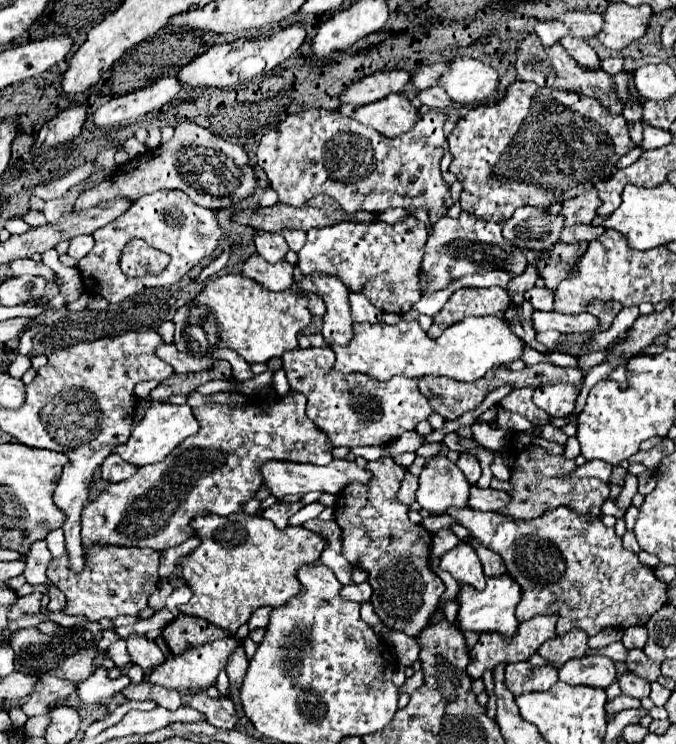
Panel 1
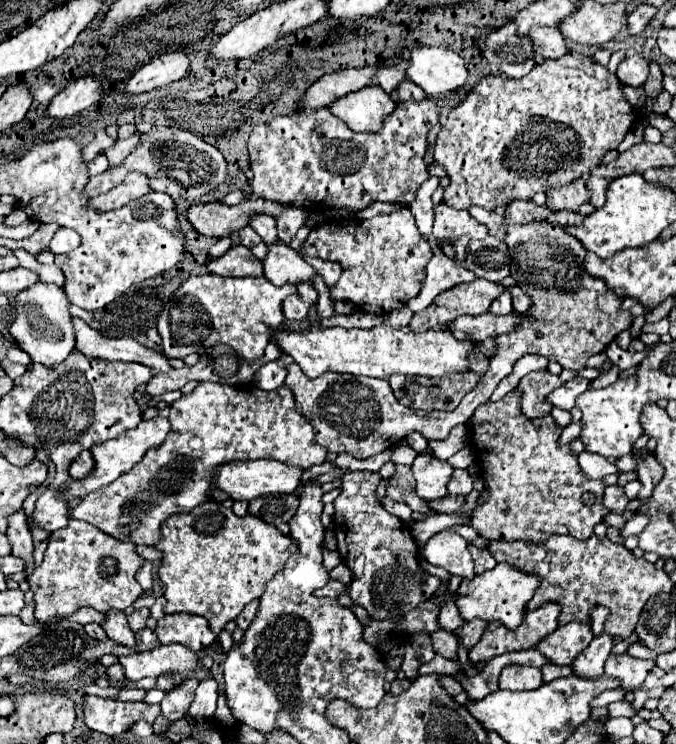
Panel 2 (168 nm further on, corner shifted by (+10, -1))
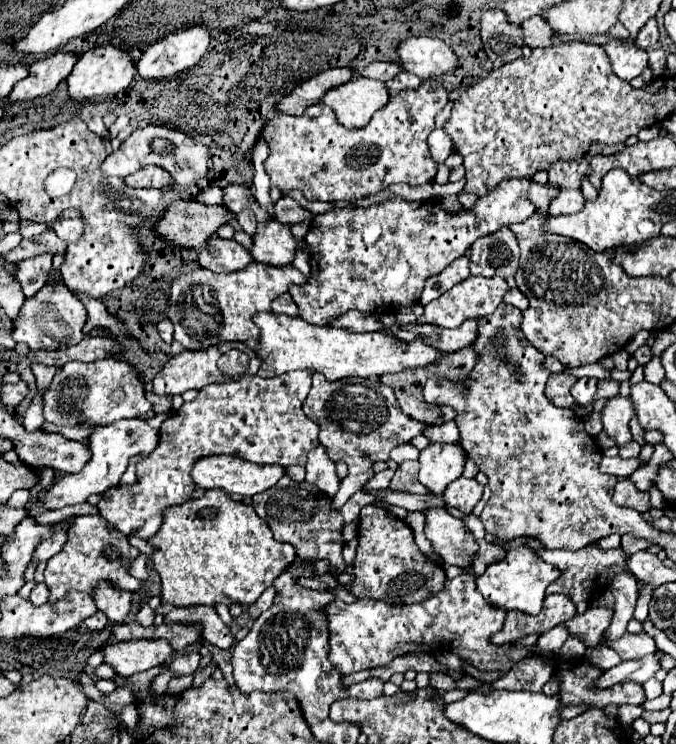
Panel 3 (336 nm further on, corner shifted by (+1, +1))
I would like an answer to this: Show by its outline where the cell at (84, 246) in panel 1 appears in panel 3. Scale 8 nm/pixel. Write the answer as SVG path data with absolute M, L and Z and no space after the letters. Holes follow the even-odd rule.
M81 218L61 220L61 222L55 222L53 230L55 230L55 234L57 234L61 240L65 240L67 244L73 244L73 242L77 242L77 240L81 238L81 234L83 234L83 222L81 222Z

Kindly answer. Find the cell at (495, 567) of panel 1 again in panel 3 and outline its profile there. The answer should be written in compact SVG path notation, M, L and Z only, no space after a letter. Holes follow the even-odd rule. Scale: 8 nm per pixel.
M479 540L479 552L477 552L477 558L473 560L473 572L477 576L481 576L489 564L501 562L503 558L505 558L505 550L503 548L495 546L493 542Z

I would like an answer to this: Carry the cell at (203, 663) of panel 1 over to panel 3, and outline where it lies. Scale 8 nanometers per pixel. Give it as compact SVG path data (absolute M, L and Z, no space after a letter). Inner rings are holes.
M131 640L109 644L105 650L105 662L115 668L119 676L133 676L155 666L165 666L175 650L165 640Z

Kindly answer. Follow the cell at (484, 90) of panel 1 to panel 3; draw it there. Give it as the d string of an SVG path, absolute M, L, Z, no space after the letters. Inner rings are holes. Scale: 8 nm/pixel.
M407 38L399 44L399 56L403 68L421 80L435 80L459 68L457 54L441 38Z

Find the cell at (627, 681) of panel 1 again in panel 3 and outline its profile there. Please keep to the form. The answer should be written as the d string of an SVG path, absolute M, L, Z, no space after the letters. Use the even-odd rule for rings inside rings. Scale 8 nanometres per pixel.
M645 632L641 634L623 634L617 642L609 642L609 646L621 656L621 660L639 660L653 650L657 650L653 638Z

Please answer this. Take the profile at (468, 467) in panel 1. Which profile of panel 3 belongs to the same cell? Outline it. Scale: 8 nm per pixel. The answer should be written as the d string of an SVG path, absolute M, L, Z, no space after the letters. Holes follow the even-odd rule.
M457 478L453 484L447 486L445 490L445 502L447 506L453 506L461 510L463 514L469 514L473 506L481 500L483 496L483 486L475 478Z

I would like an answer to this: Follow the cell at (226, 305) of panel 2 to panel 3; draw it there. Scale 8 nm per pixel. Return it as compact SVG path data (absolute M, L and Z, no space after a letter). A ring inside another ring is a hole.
M253 262L253 266L233 274L215 274L205 268L181 274L171 284L171 306L167 314L175 326L175 340L185 350L205 350L227 340L255 344L259 330L253 324L253 316L257 312L269 312L275 298L285 294L291 286L305 282L307 278L295 266L277 270L277 266L265 266L261 262Z

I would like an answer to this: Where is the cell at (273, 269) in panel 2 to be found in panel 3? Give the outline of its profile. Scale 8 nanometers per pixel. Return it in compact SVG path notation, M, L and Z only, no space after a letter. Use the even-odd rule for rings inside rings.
M273 220L265 226L257 226L257 234L253 236L253 258L255 262L263 262L269 266L291 266L295 260L297 240L291 234L291 228Z

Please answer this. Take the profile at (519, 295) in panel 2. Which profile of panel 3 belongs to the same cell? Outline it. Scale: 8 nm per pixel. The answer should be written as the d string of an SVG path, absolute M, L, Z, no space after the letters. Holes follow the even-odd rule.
M511 288L507 294L505 294L505 298L503 298L507 304L513 304L513 306L517 306L519 310L525 310L527 308L527 304L529 304L529 300L525 298L525 294L523 292L519 292L519 288Z

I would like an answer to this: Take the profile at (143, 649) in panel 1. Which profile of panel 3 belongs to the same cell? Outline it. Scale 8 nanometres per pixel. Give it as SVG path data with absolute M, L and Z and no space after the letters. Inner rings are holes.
M101 586L101 590L93 594L93 600L111 624L125 622L131 608L131 594L125 594L123 590L113 590L113 586Z

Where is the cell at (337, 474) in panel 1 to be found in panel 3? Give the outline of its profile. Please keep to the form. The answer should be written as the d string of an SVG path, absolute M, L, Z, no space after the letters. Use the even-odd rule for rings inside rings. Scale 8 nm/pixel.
M207 456L201 458L193 470L191 470L193 482L205 490L209 488L221 488L227 494L241 494L241 496L255 496L259 492L269 490L277 484L279 478L285 476L285 468L279 464L253 464L247 460L241 460L239 456Z

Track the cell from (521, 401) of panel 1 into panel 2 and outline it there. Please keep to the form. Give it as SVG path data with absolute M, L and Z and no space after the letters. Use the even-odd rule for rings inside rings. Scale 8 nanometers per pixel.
M548 370L526 374L518 384L518 388L522 390L522 412L524 412L524 416L528 416L528 418L548 416L552 410L552 404L546 400L546 396L562 384L564 382L558 376L552 376Z

